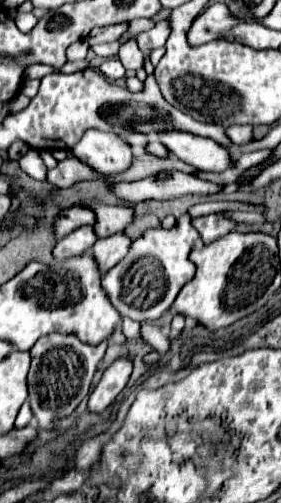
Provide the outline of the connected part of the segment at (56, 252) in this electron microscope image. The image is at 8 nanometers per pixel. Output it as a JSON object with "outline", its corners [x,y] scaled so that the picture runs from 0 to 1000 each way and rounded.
{"outline":[[[317,447],[267,455],[260,463],[246,463],[238,471],[210,475],[196,495],[189,495],[189,511],[196,515],[238,515],[238,511],[267,511],[281,503],[302,503],[331,491],[331,483],[345,479],[331,455]]]}

